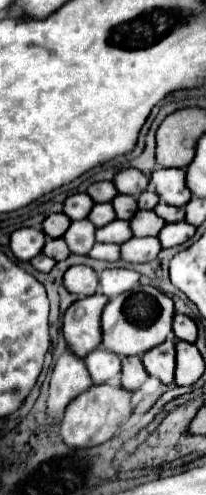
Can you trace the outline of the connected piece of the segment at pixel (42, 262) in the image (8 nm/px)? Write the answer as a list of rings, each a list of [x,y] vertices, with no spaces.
[[[37,254],[33,260],[31,260],[31,266],[39,272],[51,272],[51,268],[55,266],[55,260],[45,256],[45,254]]]

